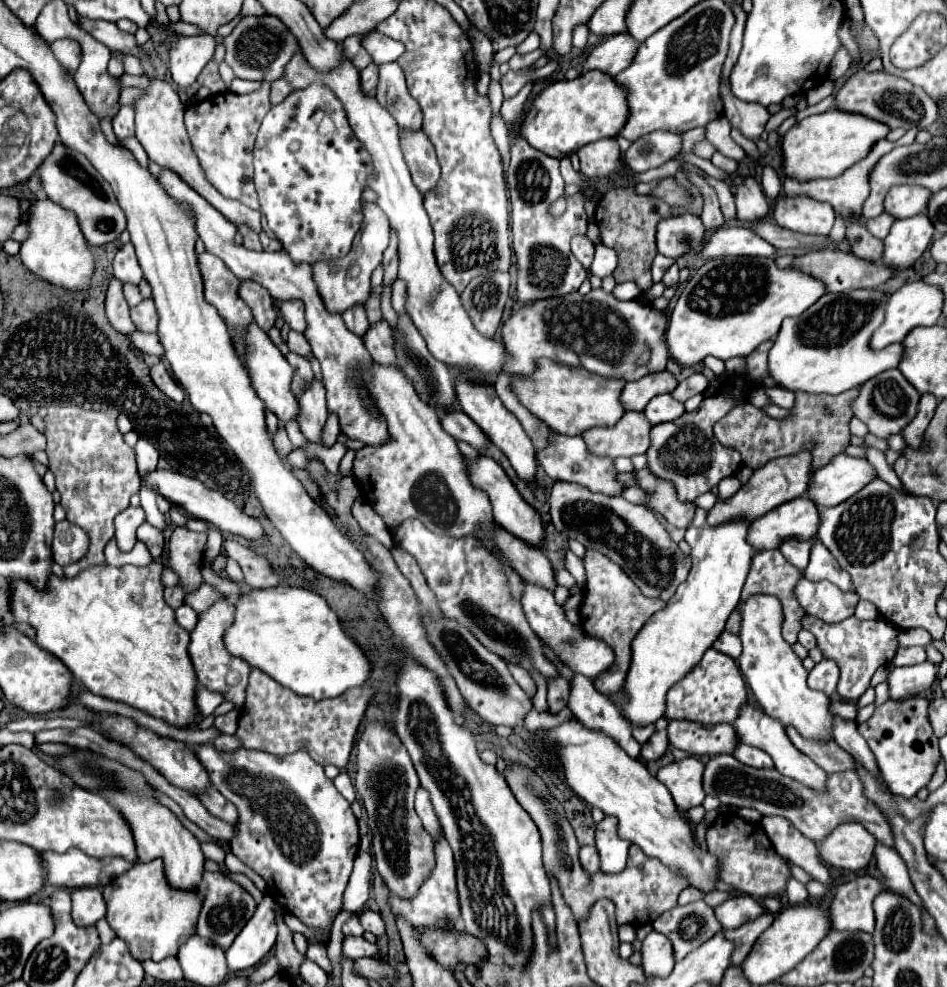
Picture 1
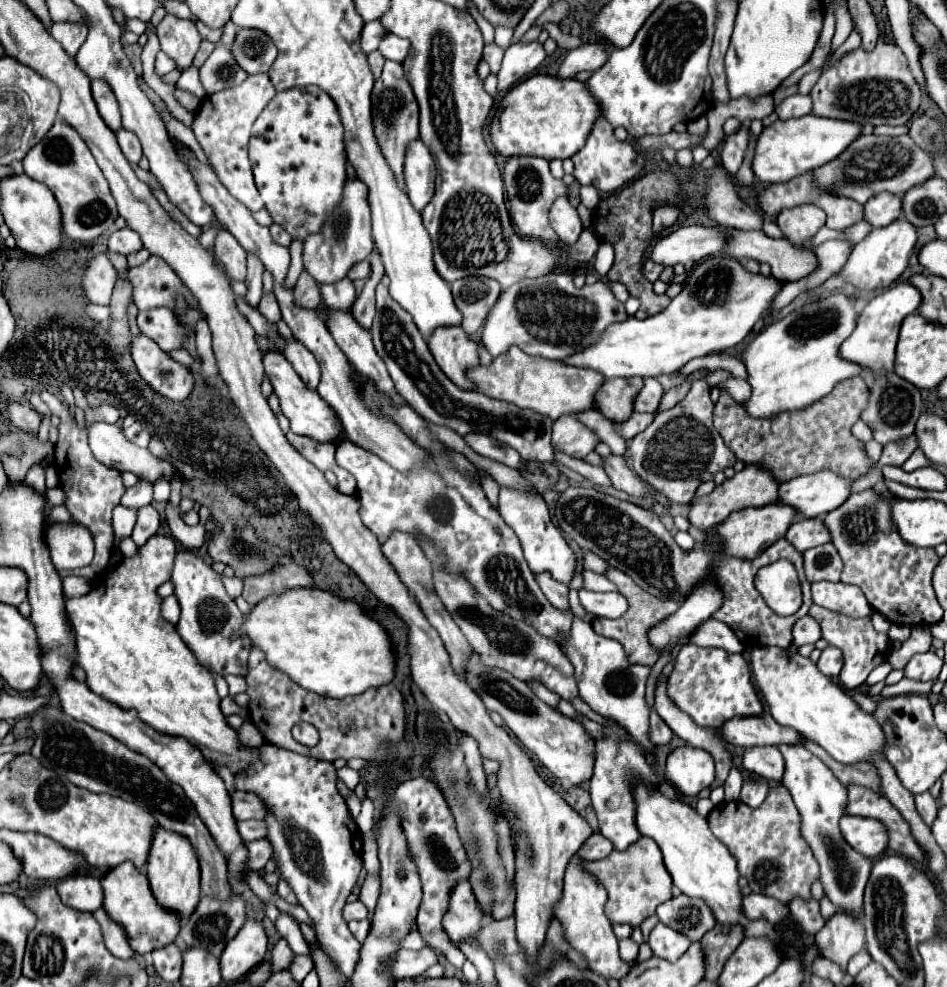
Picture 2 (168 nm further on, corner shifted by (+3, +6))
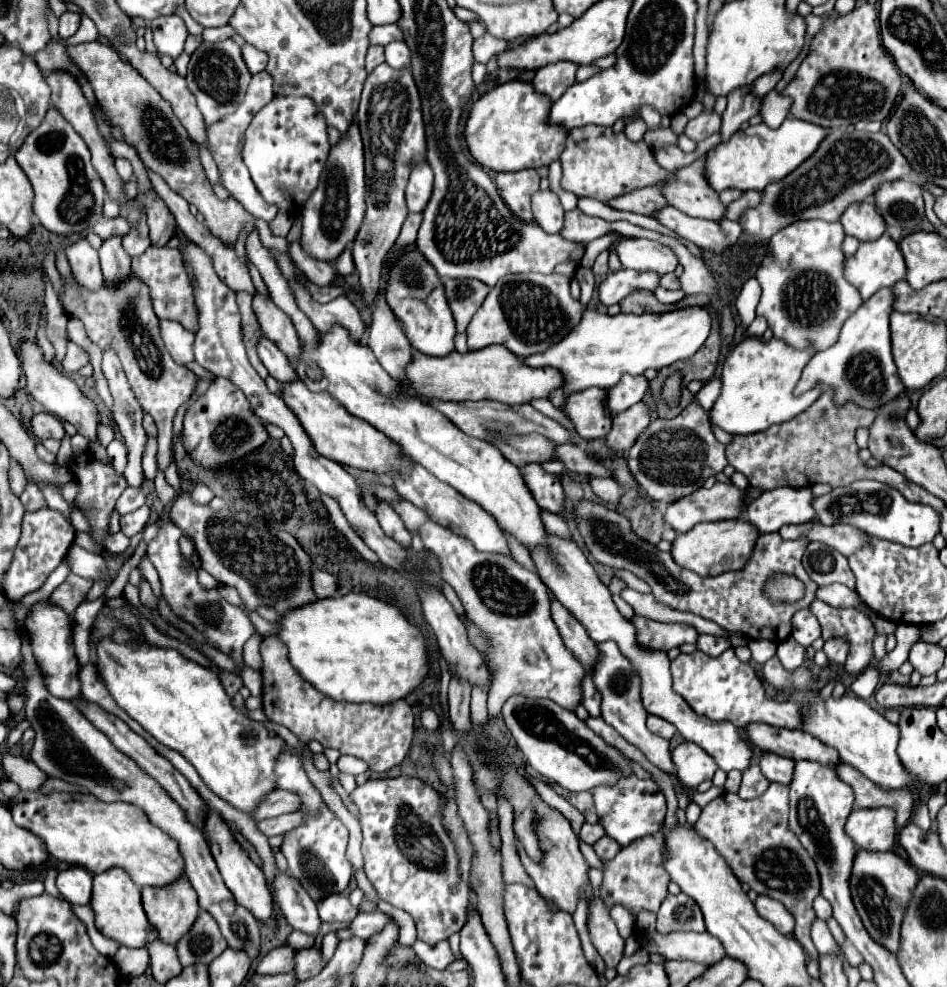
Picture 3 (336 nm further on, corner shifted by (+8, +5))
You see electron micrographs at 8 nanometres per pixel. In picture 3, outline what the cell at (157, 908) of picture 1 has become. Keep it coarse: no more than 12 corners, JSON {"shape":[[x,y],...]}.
{"shape":[[121,867],[93,877],[97,929],[147,947],[157,929]]}

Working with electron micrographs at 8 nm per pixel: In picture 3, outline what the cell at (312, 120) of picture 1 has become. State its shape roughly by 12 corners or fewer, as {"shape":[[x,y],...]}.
{"shape":[[273,97],[243,163],[267,203],[295,217],[329,157],[311,97]]}

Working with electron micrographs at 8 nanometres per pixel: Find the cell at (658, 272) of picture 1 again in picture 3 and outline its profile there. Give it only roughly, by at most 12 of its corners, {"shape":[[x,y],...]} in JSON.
{"shape":[[621,269],[609,273],[599,299],[615,305],[633,289],[653,291],[659,275]]}

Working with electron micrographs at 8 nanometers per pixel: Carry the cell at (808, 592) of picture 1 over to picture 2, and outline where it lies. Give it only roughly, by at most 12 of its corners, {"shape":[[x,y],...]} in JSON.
{"shape":[[814,582],[814,604],[864,618],[874,608],[858,586]]}

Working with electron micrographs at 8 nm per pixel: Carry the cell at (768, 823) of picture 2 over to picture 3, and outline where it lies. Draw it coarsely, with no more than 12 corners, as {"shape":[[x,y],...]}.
{"shape":[[789,787],[723,793],[695,829],[741,883],[809,931],[819,873],[789,831]]}

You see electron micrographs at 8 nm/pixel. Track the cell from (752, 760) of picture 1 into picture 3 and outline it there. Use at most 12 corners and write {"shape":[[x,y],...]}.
{"shape":[[763,753],[761,773],[769,781],[789,785],[793,759]]}

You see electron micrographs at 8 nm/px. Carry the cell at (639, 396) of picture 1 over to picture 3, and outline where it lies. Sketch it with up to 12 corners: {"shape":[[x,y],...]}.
{"shape":[[583,389],[565,399],[583,439],[605,437],[613,425],[605,389]]}

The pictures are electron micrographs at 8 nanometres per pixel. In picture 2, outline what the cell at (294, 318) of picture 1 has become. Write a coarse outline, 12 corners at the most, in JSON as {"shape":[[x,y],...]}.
{"shape":[[306,270],[298,278],[296,304],[318,308],[320,288]]}

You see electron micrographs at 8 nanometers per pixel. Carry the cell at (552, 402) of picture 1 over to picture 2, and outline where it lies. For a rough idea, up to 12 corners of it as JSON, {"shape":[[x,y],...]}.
{"shape":[[518,346],[470,368],[476,392],[552,420],[592,410],[604,376]]}

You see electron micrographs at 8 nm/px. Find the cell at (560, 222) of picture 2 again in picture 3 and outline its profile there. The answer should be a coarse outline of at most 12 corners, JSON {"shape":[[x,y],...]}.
{"shape":[[553,191],[531,197],[535,223],[559,233],[565,211]]}

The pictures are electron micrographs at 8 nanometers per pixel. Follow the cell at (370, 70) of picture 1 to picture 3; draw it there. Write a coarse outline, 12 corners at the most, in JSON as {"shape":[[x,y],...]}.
{"shape":[[369,47],[367,73],[385,61],[383,47]]}

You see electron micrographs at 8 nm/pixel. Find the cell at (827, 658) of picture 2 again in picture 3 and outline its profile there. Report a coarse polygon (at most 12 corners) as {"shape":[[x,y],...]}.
{"shape":[[825,641],[829,665],[843,665],[849,653],[845,641]]}

